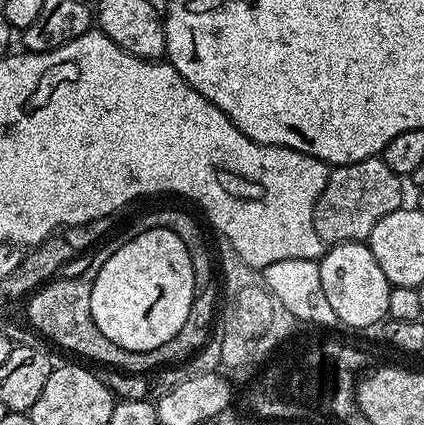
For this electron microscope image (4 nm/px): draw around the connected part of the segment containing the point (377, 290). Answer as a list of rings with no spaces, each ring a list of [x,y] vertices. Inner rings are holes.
[[[347,241],[331,246],[319,263],[322,288],[330,307],[334,307],[334,315],[341,326],[344,324],[352,329],[368,329],[388,317],[390,291],[393,286],[388,284],[386,275],[382,275],[382,267],[378,267],[378,259],[374,259],[367,244]]]

